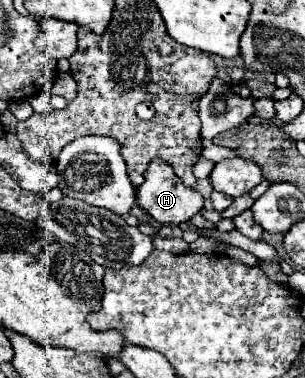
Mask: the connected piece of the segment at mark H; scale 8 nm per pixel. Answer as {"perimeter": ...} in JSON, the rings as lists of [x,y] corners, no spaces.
{"perimeter":[[[159,159],[151,161],[143,177],[145,177],[143,185],[137,187],[137,205],[145,209],[155,221],[167,223],[167,225],[179,225],[189,221],[195,213],[203,209],[203,197],[197,191],[185,187],[165,161],[159,161]]]}

